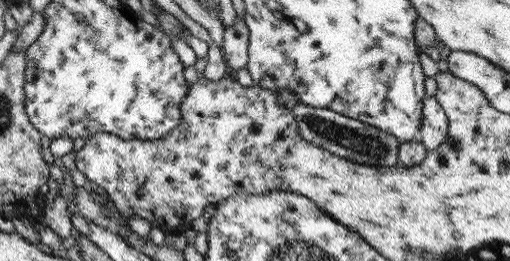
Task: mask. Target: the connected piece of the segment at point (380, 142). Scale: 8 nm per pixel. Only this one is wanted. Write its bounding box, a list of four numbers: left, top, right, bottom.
[291,102,399,167]

